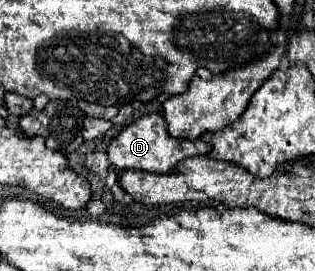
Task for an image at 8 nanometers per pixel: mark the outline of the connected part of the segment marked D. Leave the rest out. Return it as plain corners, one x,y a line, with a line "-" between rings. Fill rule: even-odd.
161,112
155,114
145,114
139,120
131,122
127,128
123,128
109,144
109,162
113,164
115,170
145,170
145,172
155,172
155,174
167,174
173,170
173,166
187,156
199,156
199,154
209,154
211,146
199,138
195,140
177,140
169,136
167,132
167,122

